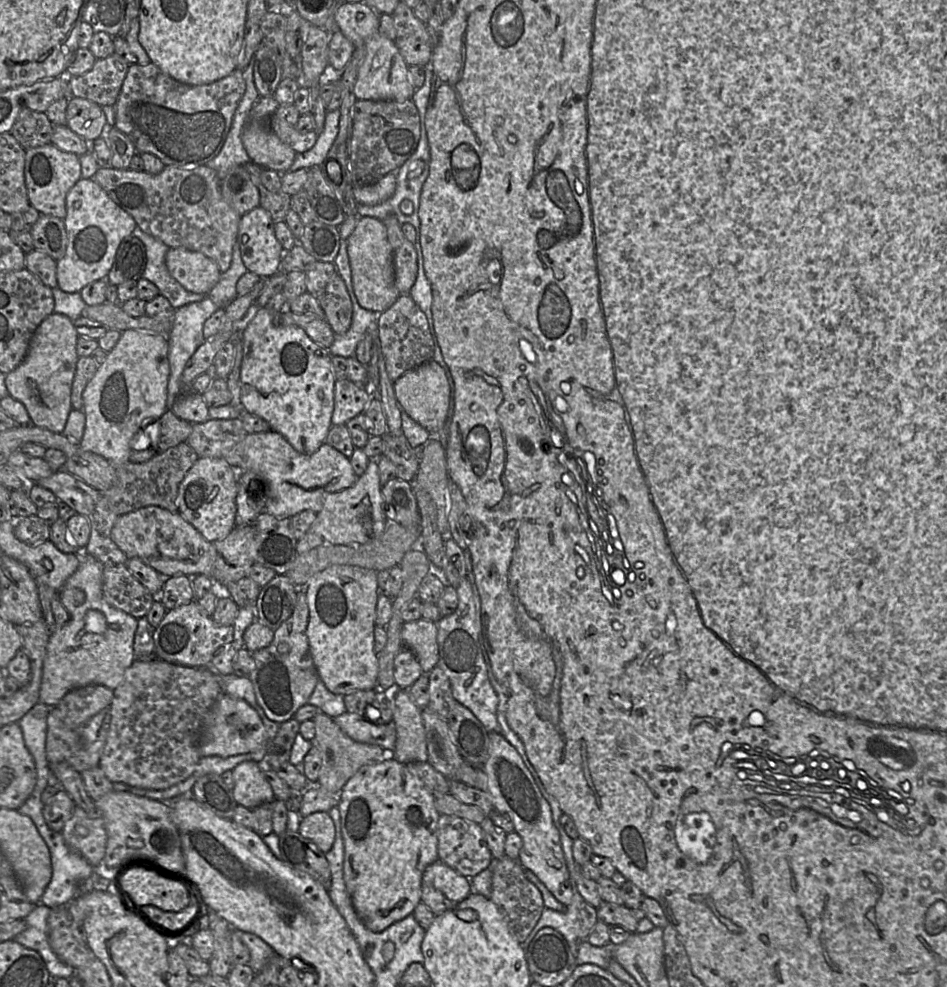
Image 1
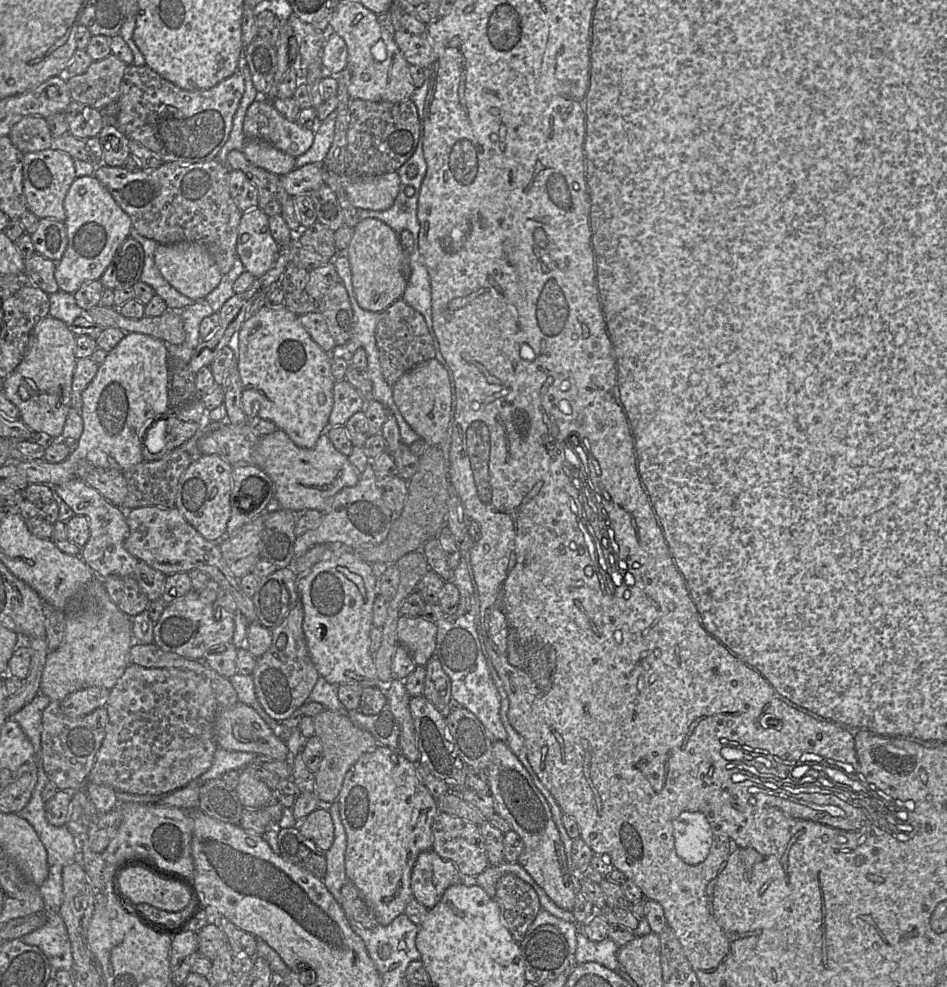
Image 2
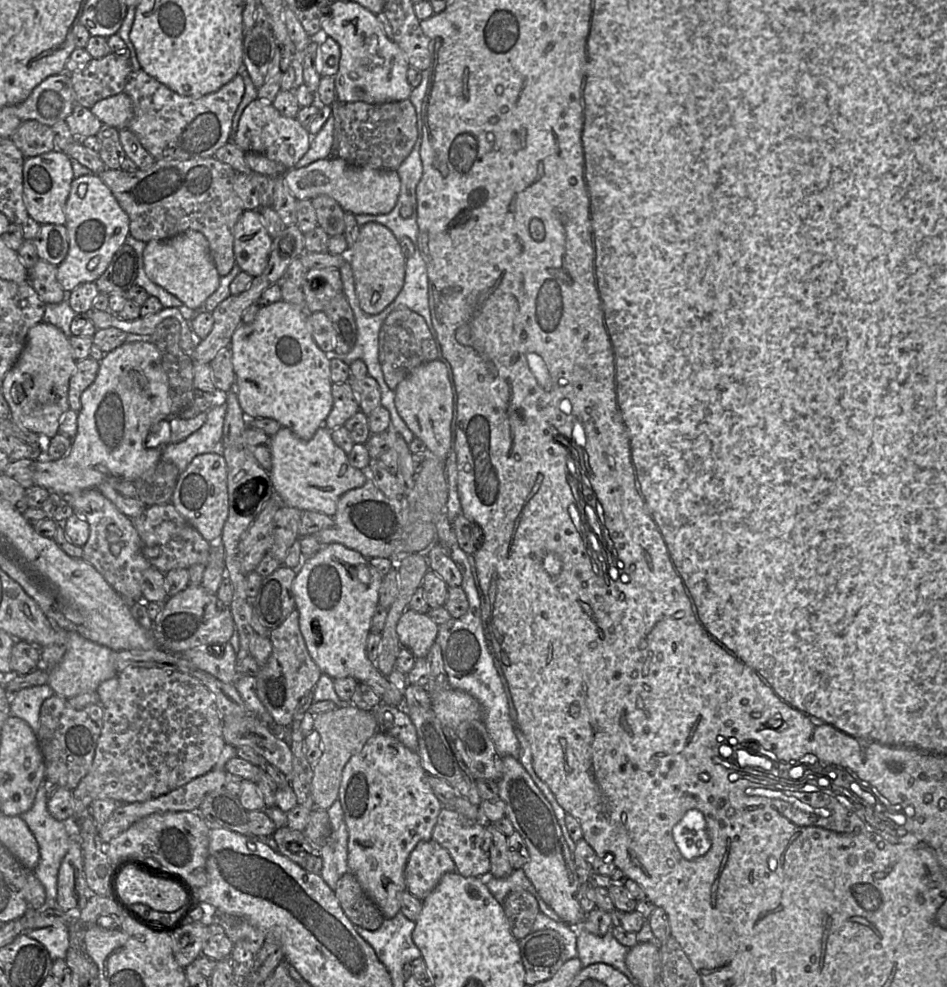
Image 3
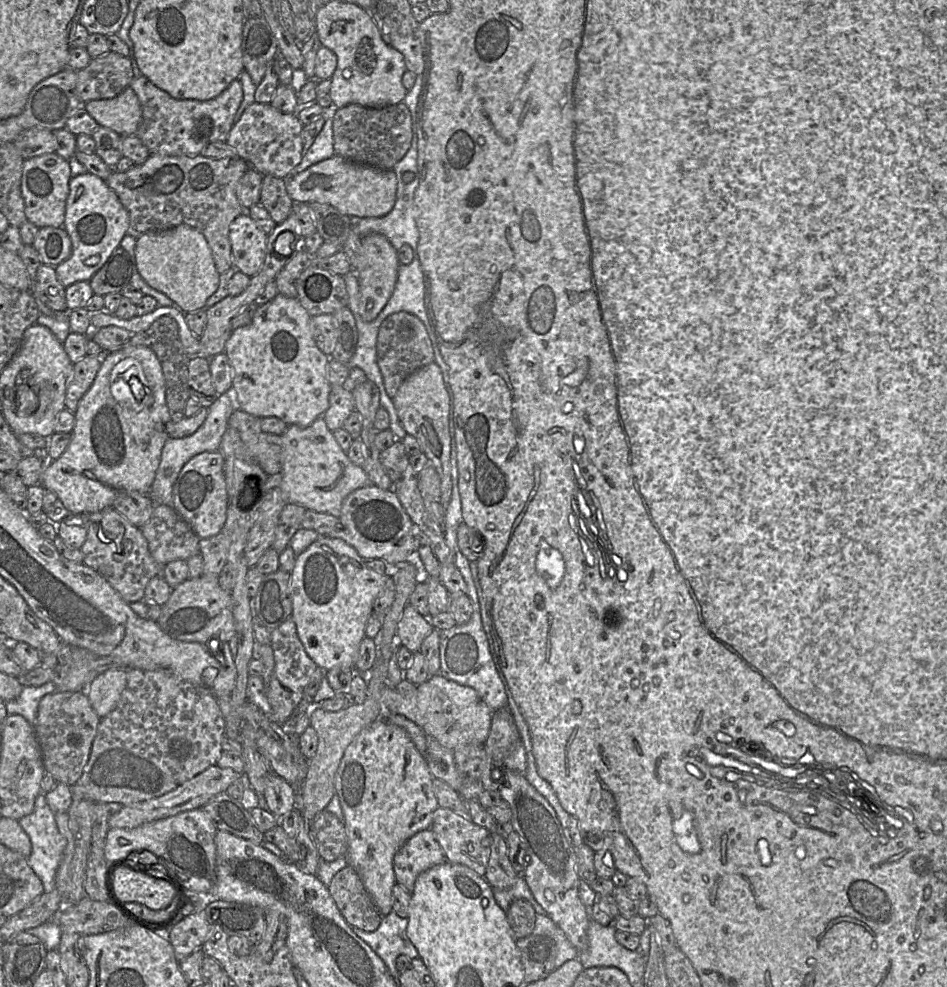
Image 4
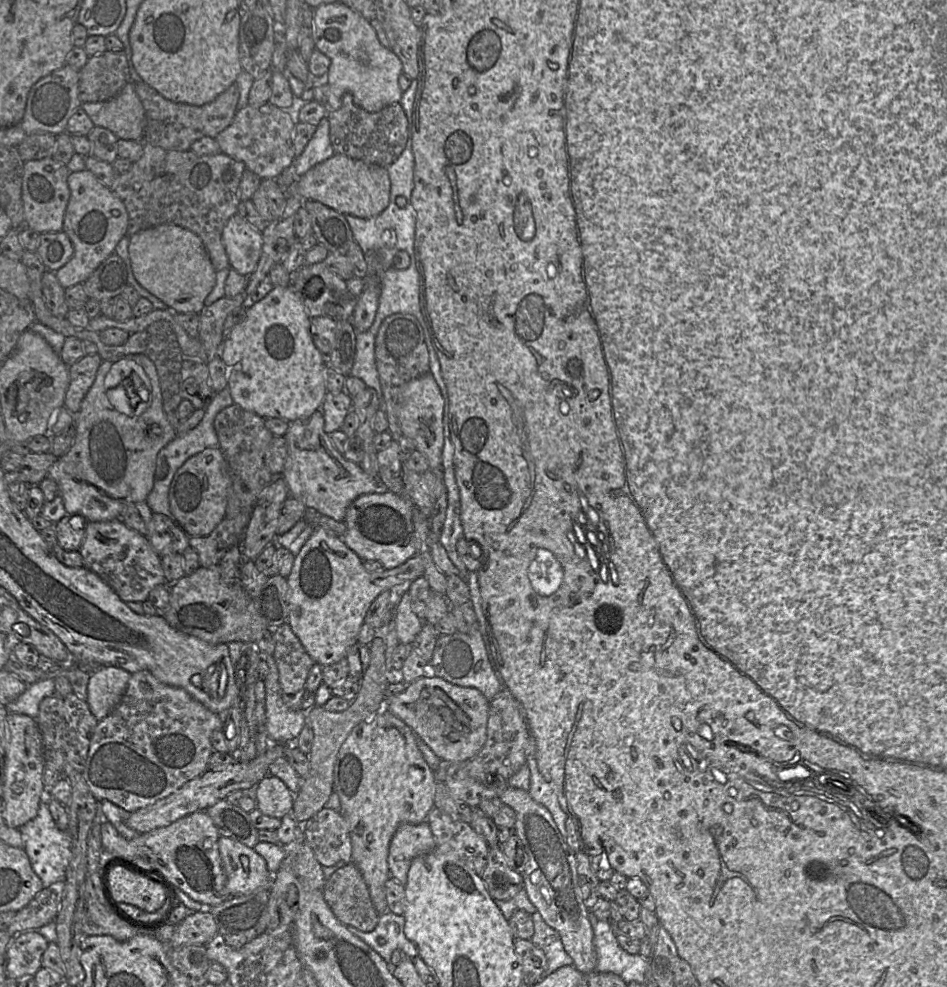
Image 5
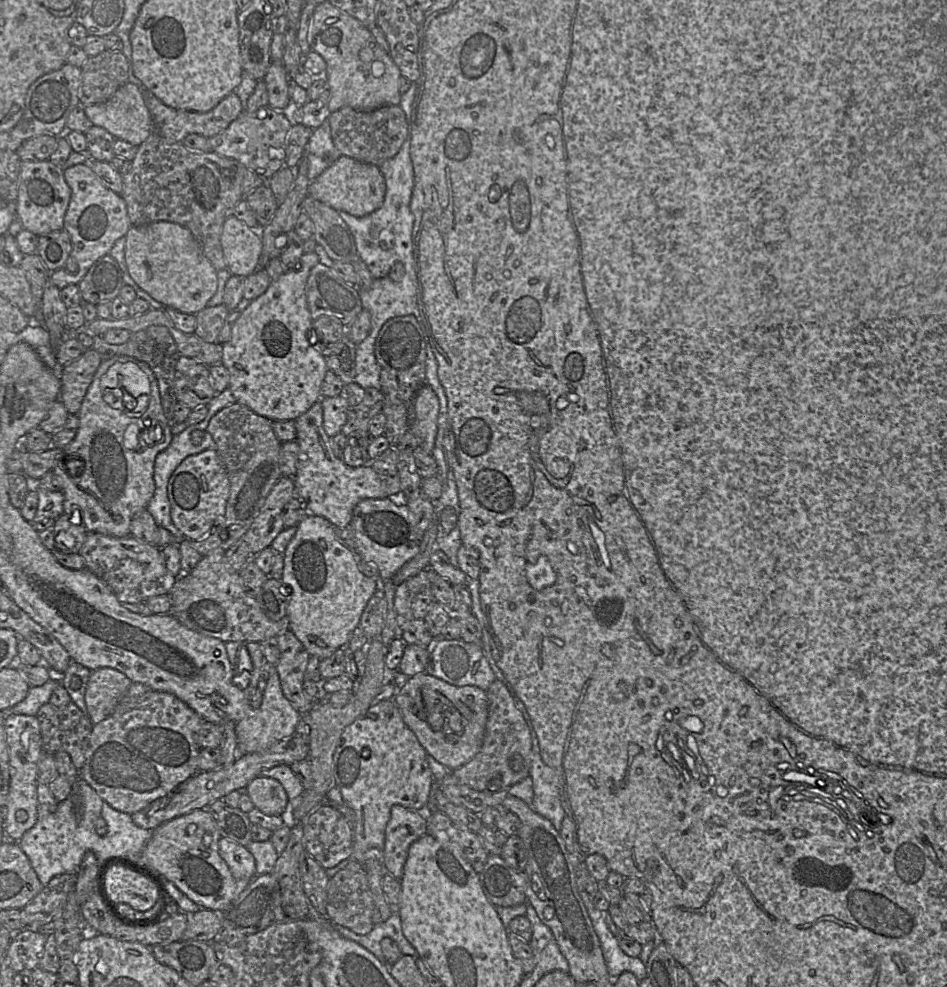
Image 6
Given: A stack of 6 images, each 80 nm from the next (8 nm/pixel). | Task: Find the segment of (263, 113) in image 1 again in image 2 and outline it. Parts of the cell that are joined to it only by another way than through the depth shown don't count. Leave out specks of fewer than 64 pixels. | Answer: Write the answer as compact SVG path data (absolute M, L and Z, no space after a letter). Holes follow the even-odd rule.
M246 140L243 153L255 166L280 177L295 169L296 158L265 141Z

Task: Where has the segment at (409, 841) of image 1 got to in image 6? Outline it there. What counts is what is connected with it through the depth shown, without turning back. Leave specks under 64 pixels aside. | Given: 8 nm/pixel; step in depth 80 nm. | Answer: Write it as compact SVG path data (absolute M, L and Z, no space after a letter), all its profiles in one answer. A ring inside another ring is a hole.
M383 700L371 705L363 716L344 729L333 756L334 781L344 803L355 814L352 856L362 867L365 860L376 860L383 865L385 829L393 805L401 805L415 811L427 806L431 786L437 781L429 768L427 756L428 753L403 721L393 700Z

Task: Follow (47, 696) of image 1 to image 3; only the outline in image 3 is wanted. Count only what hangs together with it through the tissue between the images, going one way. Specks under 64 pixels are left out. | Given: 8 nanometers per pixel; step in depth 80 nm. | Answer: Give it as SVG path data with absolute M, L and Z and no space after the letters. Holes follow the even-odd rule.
M68 632L67 650L62 660L48 671L47 684L54 694L65 699L95 692L101 683L119 674L115 669L116 658L116 651L92 642L77 632Z

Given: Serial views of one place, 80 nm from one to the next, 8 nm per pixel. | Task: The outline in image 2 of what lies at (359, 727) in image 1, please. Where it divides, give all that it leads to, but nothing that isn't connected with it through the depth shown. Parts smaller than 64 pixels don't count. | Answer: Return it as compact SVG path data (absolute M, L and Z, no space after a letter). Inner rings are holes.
M385 706L380 713L373 715L350 710L348 716L356 725L371 733L379 745L391 749L399 748L399 724L388 707Z

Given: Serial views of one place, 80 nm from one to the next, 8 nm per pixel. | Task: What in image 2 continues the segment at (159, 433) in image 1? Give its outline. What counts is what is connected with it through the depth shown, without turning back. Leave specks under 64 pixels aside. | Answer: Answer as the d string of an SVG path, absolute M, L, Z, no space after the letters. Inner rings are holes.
M169 413L168 415L166 415L165 417L162 417L164 418L164 420L166 421L166 424L165 424L165 436L164 436L164 447L156 452L156 453L153 453L149 450L148 448L148 445L149 445L149 441L150 441L150 438L148 437L147 438L147 433L149 432L149 430L155 426L157 424L157 422L154 422L149 428L148 430L146 431L146 434L145 434L145 439L144 439L144 446L142 448L142 452L143 452L143 457L144 457L144 461L153 461L153 460L159 460L161 459L162 457L164 457L167 453L169 453L170 451L172 451L173 449L177 448L177 447L180 447L182 446L186 441L188 441L198 430L199 430L199 423L197 422L184 422L184 421L181 421L179 420L175 415L174 413Z

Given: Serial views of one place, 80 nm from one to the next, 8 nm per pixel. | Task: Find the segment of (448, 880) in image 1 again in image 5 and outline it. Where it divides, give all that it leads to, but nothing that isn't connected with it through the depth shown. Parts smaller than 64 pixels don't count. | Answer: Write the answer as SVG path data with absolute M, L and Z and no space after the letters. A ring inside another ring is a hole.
M426 821L416 825L401 824L389 845L388 866L391 876L404 886L412 860L433 851L436 847Z

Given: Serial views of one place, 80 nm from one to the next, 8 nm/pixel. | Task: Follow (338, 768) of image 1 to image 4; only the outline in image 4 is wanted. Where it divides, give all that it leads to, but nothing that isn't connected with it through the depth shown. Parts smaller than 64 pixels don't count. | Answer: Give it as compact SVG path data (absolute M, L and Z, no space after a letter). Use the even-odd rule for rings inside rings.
M377 649L376 659L368 673L362 674L367 684L367 696L362 704L346 706L336 711L325 711L320 708L313 708L310 712L310 726L314 728L318 737L318 746L313 758L308 759L308 772L303 781L303 804L304 818L313 820L321 811L325 810L333 796L335 790L335 776L340 761L346 748L355 737L366 727L376 720L382 718L384 705L381 696L385 687L390 687L388 682L388 661L384 661L380 650Z

